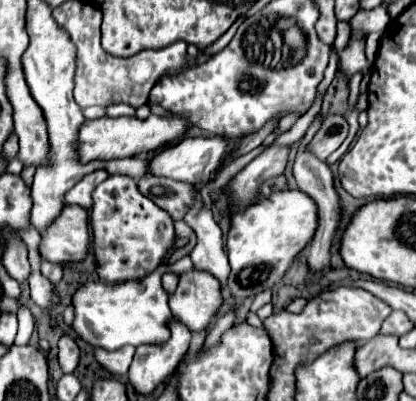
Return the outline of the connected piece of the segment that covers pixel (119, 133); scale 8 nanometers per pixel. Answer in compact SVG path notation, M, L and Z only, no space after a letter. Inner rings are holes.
M152 114L148 120L138 120L130 116L118 116L118 118L104 116L96 120L84 120L84 124L78 130L78 160L92 162L92 160L116 160L116 158L138 156L178 140L178 136L182 136L186 130L188 124L186 120L182 120L182 116L160 118Z

